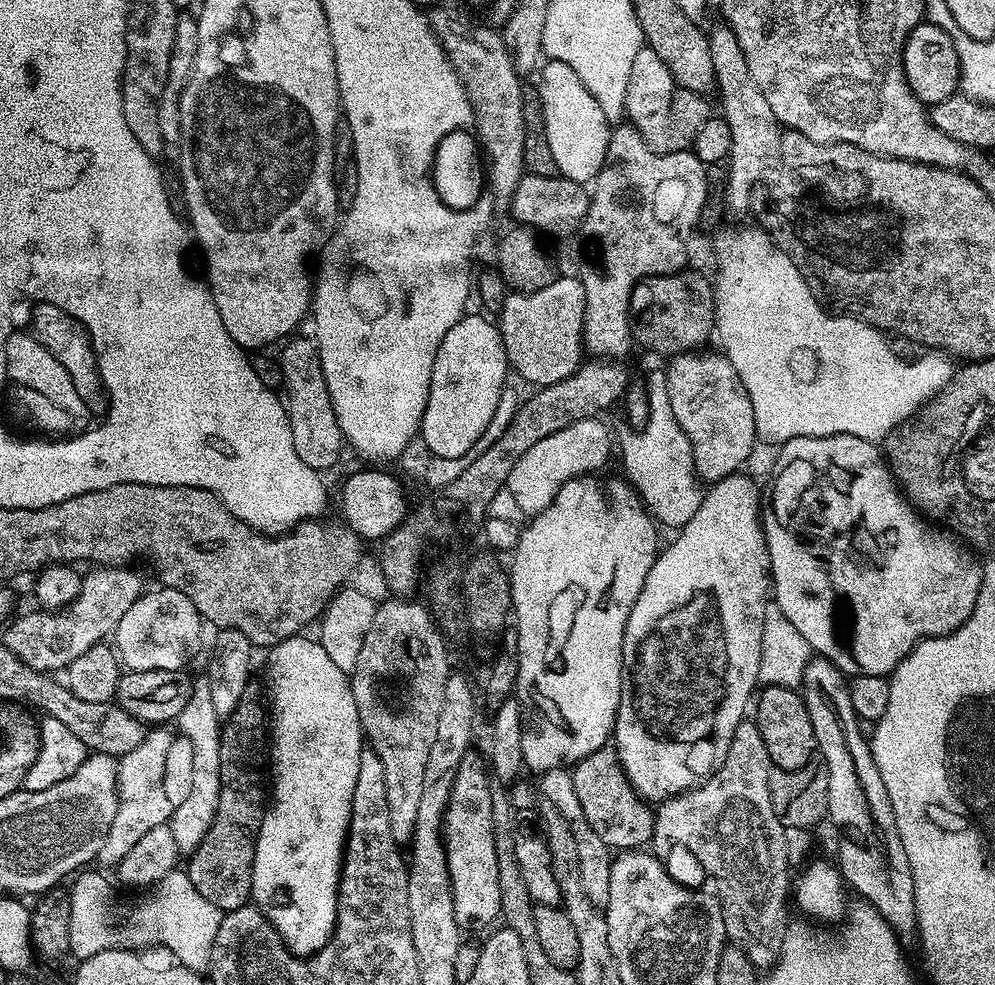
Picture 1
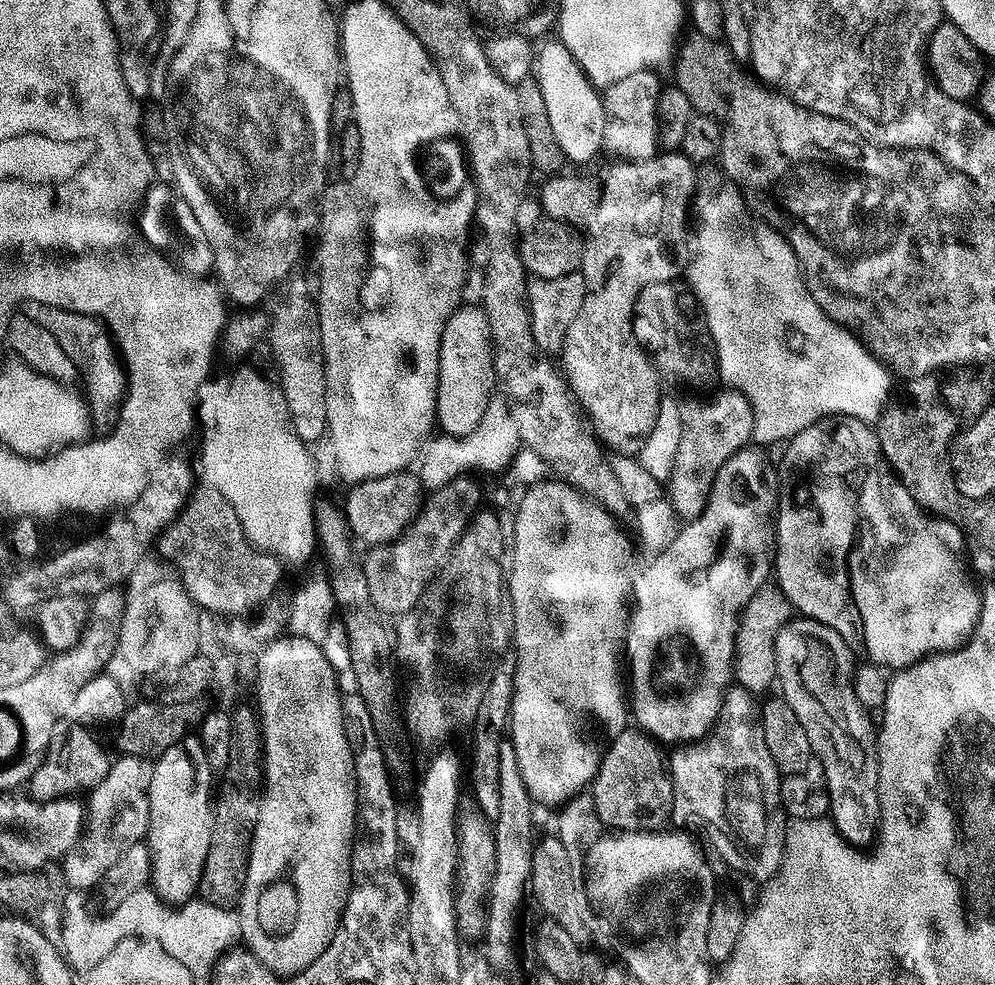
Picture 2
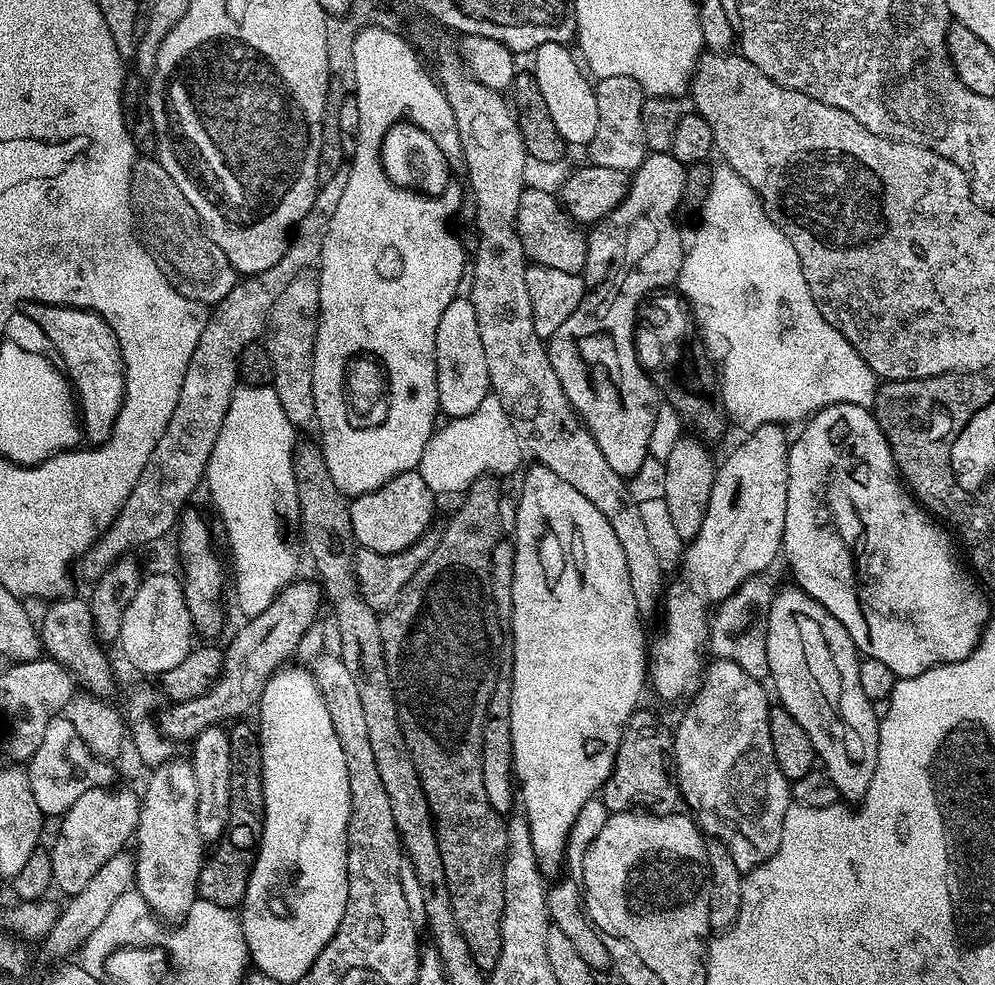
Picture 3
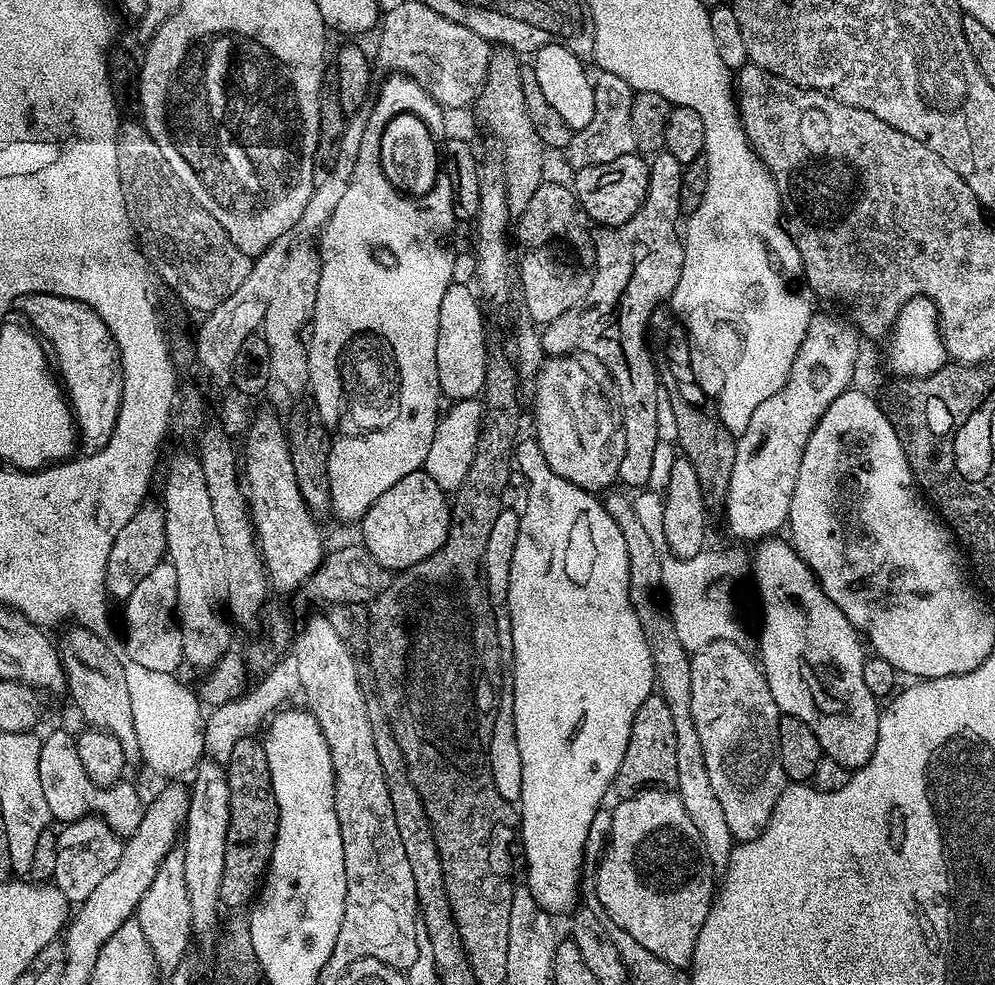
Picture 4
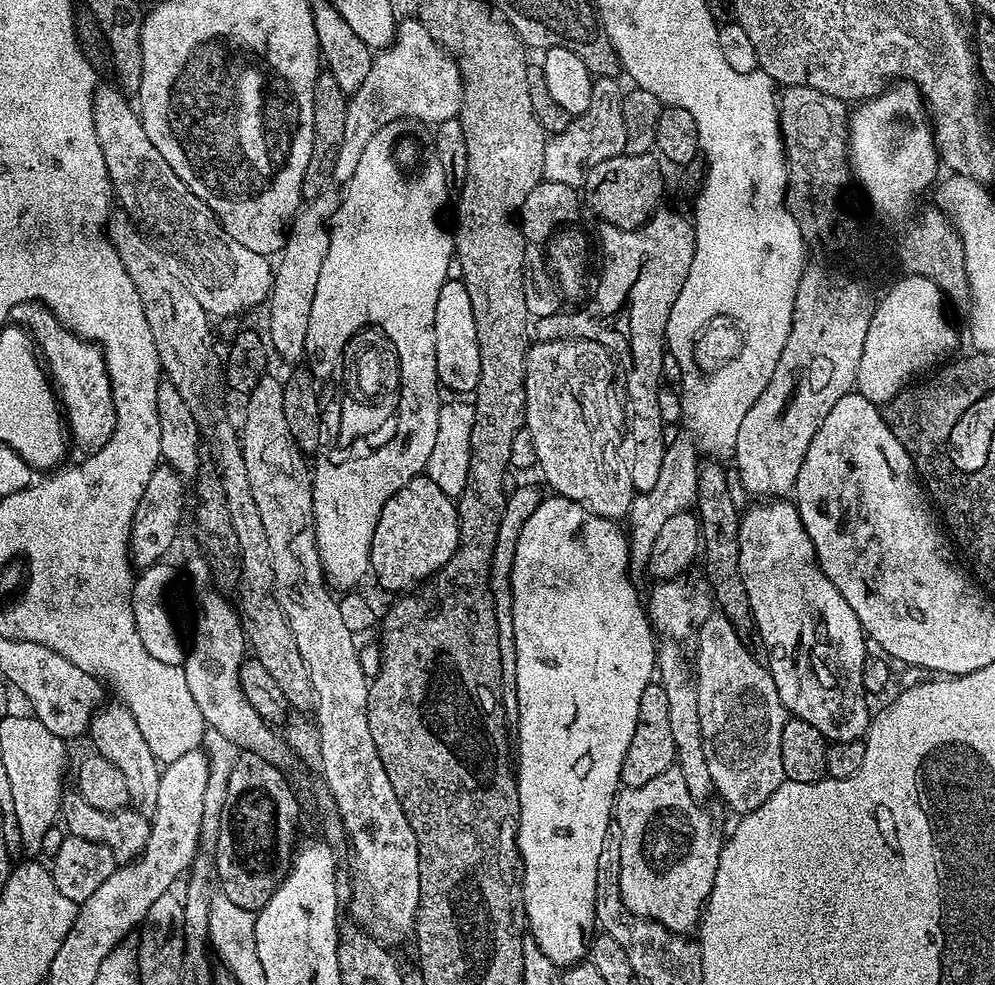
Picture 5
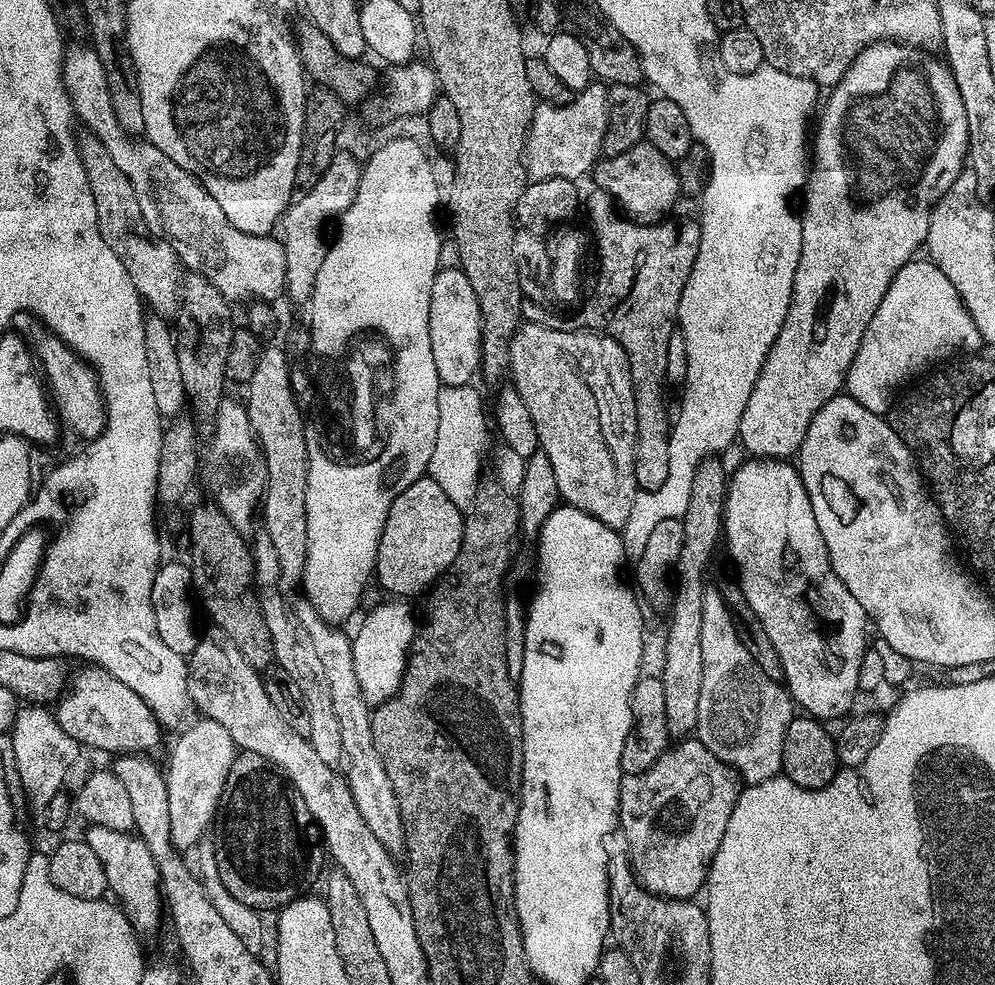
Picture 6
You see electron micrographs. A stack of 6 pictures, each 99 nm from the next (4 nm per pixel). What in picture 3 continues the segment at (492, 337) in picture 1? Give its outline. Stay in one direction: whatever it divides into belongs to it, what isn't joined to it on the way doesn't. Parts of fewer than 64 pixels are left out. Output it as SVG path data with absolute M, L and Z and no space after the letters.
M471 299L452 300L442 313L442 318L438 318L436 381L440 412L448 418L474 414L482 398L491 393L490 370L486 370L486 350L482 350L482 338L478 335L478 314L474 314Z

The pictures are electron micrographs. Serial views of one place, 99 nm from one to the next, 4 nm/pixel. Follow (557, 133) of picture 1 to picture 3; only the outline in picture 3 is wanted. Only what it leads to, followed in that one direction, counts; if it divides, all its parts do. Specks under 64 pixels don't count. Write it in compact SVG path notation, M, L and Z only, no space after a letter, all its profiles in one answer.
M546 42L536 48L531 57L533 60L530 68L538 82L538 90L542 90L542 98L546 98L550 118L554 118L554 126L558 126L558 134L562 134L565 145L586 146L594 138L594 130L598 130L596 89L593 81L587 80L589 77L581 61L577 59L574 52L572 57L571 51L573 52L573 49L569 45Z

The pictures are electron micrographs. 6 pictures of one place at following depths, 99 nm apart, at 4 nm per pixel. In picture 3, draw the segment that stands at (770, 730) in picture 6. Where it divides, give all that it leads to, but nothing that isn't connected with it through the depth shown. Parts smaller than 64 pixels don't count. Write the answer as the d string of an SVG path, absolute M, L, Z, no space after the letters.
M713 659L705 667L704 679L700 681L700 688L695 696L687 701L688 709L684 712L684 717L677 724L674 724L674 735L672 738L672 751L674 753L674 771L680 786L680 795L683 803L689 804L693 808L695 819L699 827L711 837L719 840L721 844L730 849L730 858L734 858L734 866L738 866L741 873L747 874L762 862L766 862L778 850L778 842L782 842L782 822L786 818L786 810L790 807L790 782L778 770L778 758L774 758L774 742L770 742L770 692L761 681L755 680L738 662L733 660Z

